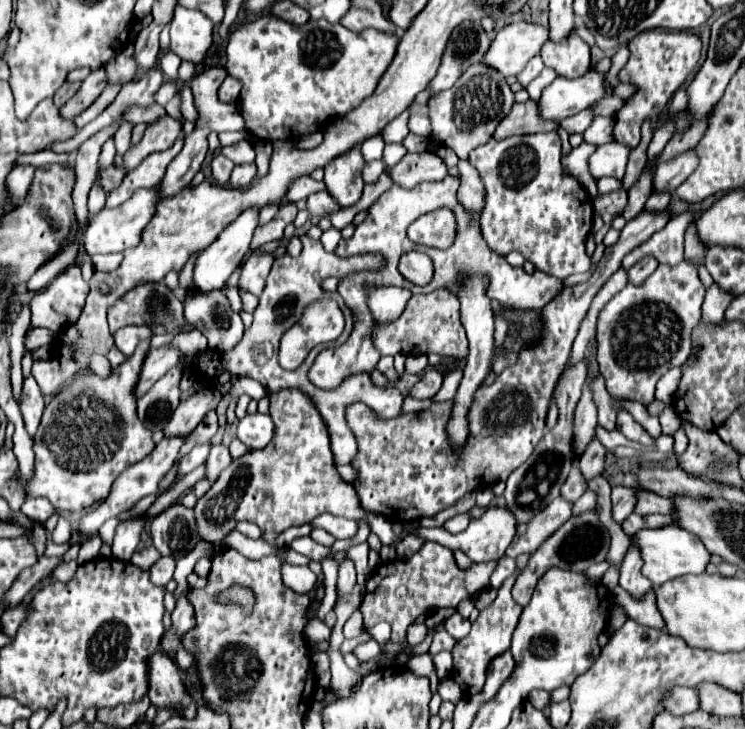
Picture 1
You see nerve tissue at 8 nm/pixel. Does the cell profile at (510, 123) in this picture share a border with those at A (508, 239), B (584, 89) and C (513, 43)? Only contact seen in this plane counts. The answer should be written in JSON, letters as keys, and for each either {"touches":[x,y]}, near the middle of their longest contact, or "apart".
{"A":{"touches":[524,134]},"B":{"touches":[543,117]},"C":"apart"}

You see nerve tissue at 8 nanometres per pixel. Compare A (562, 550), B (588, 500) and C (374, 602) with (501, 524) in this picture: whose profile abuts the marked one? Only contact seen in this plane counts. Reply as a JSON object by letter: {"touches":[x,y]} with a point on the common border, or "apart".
{"A":"apart","B":"apart","C":{"touches":[440,544]}}

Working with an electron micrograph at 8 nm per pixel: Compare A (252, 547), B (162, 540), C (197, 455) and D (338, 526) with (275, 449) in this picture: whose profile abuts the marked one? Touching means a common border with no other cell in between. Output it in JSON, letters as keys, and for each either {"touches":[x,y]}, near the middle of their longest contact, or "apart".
{"A":{"touches":[267,542]},"B":{"touches":[196,523]},"C":"apart","D":{"touches":[335,515]}}

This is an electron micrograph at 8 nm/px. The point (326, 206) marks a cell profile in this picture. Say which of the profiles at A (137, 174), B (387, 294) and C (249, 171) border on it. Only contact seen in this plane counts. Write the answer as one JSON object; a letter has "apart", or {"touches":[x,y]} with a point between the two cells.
{"A":"apart","B":"apart","C":"apart"}

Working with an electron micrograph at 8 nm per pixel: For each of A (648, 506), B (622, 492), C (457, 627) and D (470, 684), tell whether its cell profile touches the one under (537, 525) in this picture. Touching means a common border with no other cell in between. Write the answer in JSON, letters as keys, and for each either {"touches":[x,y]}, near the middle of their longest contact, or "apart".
{"A":"apart","B":"apart","C":"apart","D":{"touches":[522,553]}}

